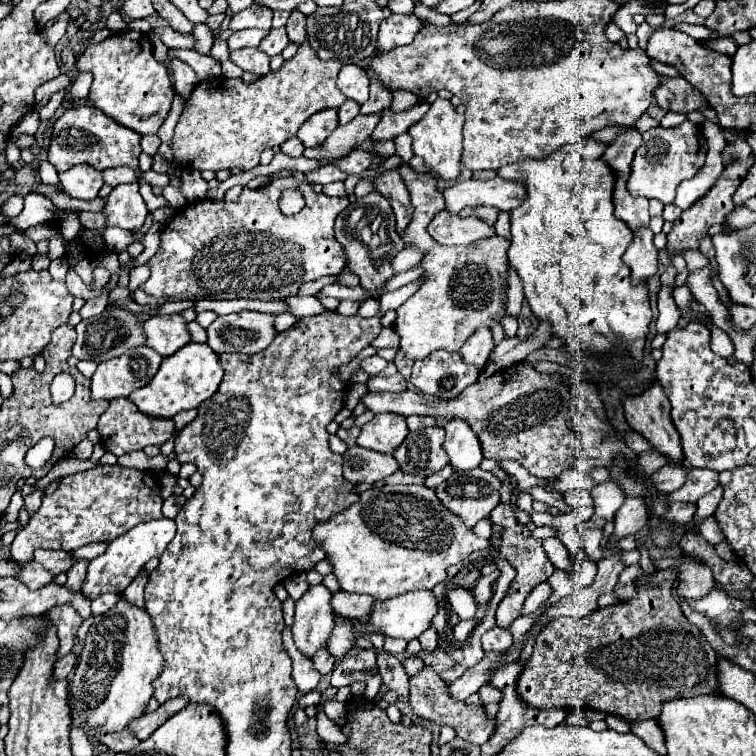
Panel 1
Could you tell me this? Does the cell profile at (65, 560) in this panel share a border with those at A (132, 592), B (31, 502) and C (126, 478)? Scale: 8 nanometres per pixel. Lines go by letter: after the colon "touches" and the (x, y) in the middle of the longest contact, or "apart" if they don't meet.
A: apart
B: apart
C: touches (51, 549)

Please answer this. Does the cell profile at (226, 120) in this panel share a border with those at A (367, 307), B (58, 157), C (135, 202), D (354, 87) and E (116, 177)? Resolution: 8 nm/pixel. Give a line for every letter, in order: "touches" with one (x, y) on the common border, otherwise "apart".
A: apart
B: apart
C: apart
D: touches (337, 84)
E: apart

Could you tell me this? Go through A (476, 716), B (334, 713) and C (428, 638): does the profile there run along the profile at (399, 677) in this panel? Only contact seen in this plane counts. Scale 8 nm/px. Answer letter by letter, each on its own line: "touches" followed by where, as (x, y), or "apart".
A: touches (408, 689)
B: apart
C: apart

